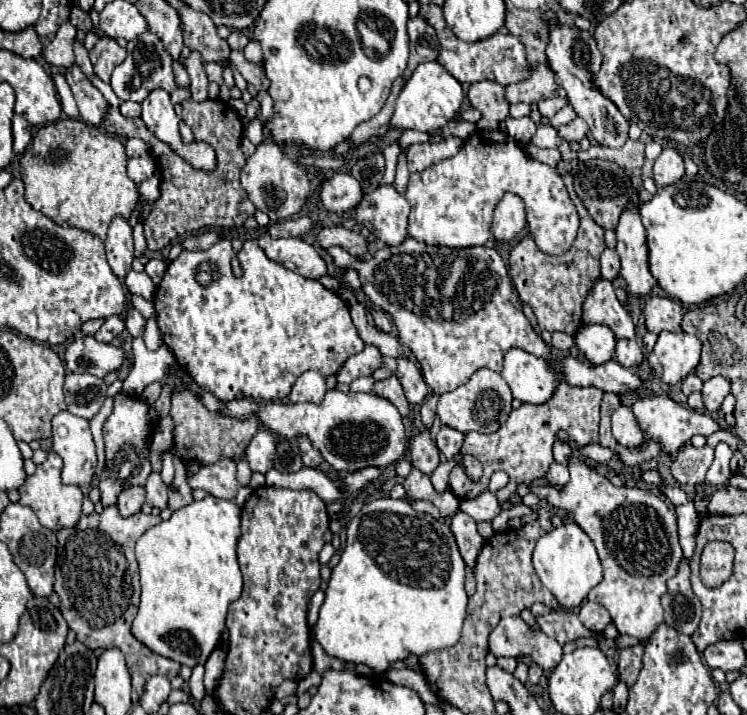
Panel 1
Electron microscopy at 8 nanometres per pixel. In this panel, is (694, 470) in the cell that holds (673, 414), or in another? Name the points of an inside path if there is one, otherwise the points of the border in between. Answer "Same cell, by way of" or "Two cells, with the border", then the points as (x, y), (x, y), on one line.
Two cells, with the border (672, 458), (677, 456), (677, 453), (687, 443), (690, 443)

